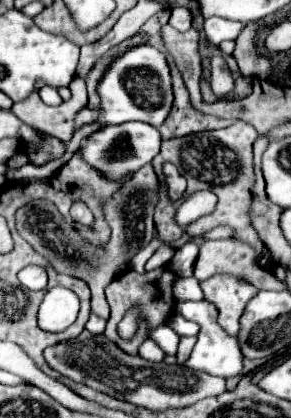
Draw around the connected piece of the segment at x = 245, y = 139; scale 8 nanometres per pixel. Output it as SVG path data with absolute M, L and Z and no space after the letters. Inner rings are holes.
M235 121L227 129L219 131L203 131L203 133L193 133L185 135L179 139L162 140L160 152L152 161L155 173L159 180L159 200L155 207L154 224L157 237L164 242L173 242L181 237L181 233L191 233L192 238L197 238L197 233L205 233L213 227L229 225L235 229L235 237L247 241L249 245L255 247L255 251L263 251L263 243L257 237L257 233L251 227L251 189L255 183L255 173L253 173L253 143L259 137L253 125L245 121ZM164 159L173 159L180 173L185 176L189 185L183 195L183 199L170 202L167 195L167 186L163 176L162 167ZM195 191L213 191L218 197L218 203L213 213L197 219L191 223L191 227L179 227L175 223L175 211L179 209L182 200L187 199Z

